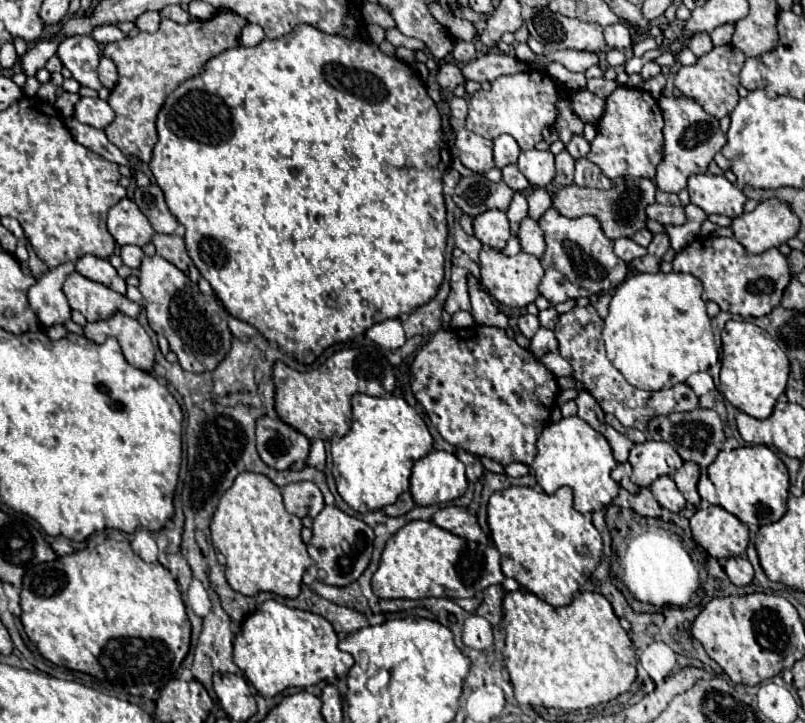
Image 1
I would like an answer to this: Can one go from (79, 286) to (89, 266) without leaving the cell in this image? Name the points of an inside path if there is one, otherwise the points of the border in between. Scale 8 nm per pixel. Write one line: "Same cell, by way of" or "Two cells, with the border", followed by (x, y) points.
Two cells, with the border (75, 271), (88, 278), (88, 280), (92, 280), (92, 282), (99, 282), (111, 288), (114, 292), (118, 292), (118, 294), (126, 295)

